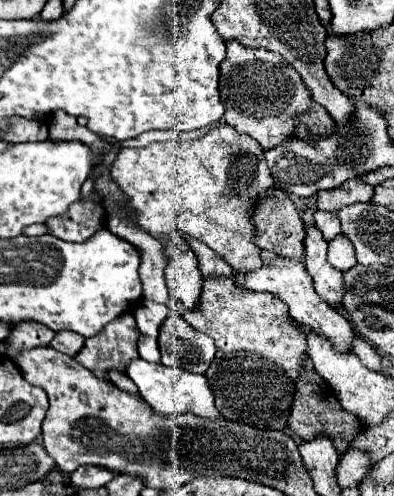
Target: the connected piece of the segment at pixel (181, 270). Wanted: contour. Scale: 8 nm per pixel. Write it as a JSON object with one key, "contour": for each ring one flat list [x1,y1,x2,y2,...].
{"contour":[[188,251,178,261,172,261,166,269,168,289,170,293,182,301,186,309,198,309,200,293,202,293,202,275,198,269,196,255]]}

